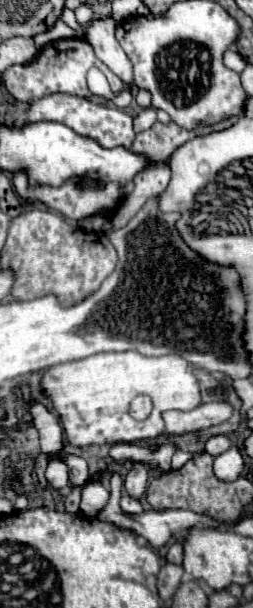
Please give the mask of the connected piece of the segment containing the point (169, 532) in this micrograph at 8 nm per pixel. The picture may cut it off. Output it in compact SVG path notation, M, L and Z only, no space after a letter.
M112 473L112 479L110 479L110 481L112 481L110 501L108 501L108 505L98 513L98 519L100 519L100 521L110 521L110 523L114 523L114 525L118 525L118 527L122 527L122 529L130 529L130 531L134 531L136 535L146 537L148 543L150 543L154 549L166 545L174 535L188 533L188 531L190 531L192 527L196 527L196 525L206 525L206 527L220 527L220 525L222 525L220 521L216 521L216 519L212 519L212 517L208 517L208 515L194 513L194 511L182 511L182 509L166 509L166 511L154 511L154 509L150 509L150 511L144 511L144 513L140 513L140 515L128 515L128 513L124 513L124 511L120 509L120 505L118 505L118 485L122 485L122 477L120 477L118 473Z

